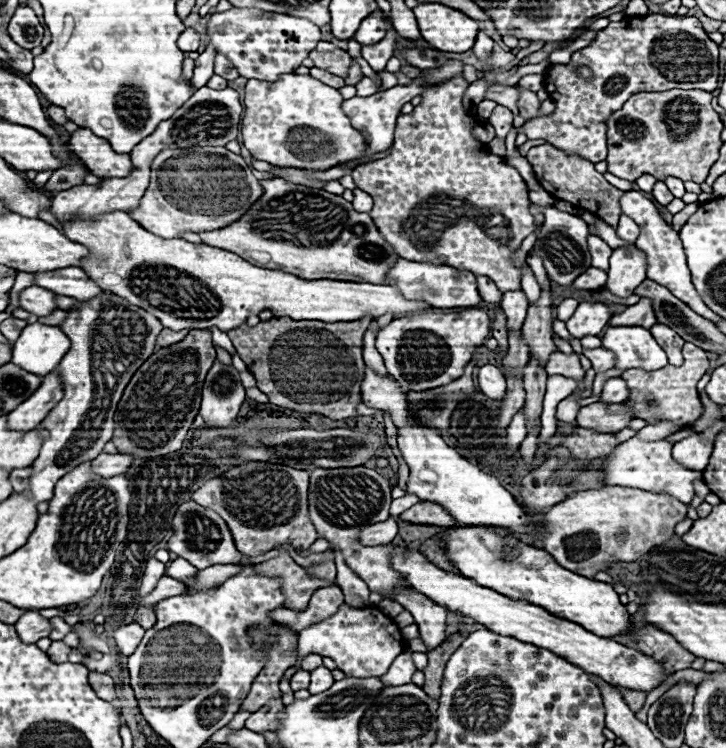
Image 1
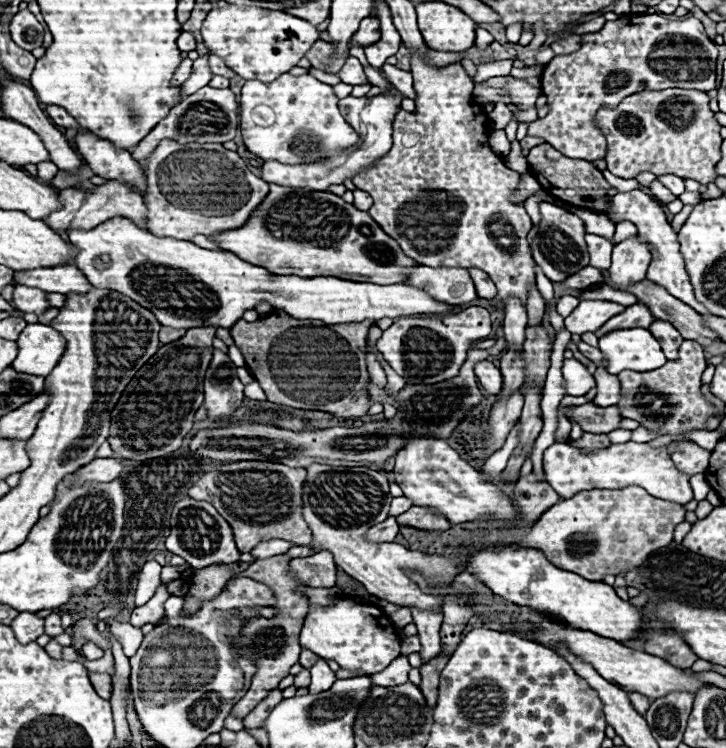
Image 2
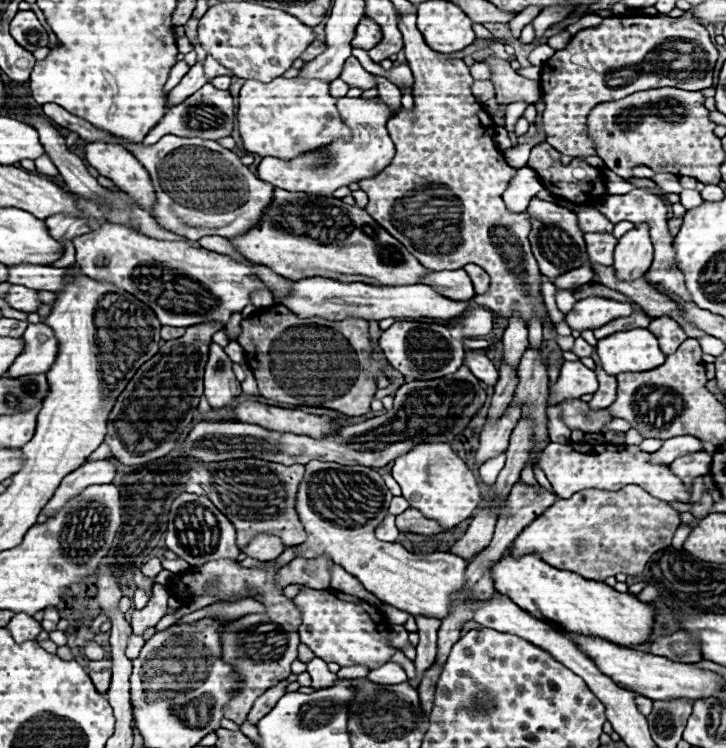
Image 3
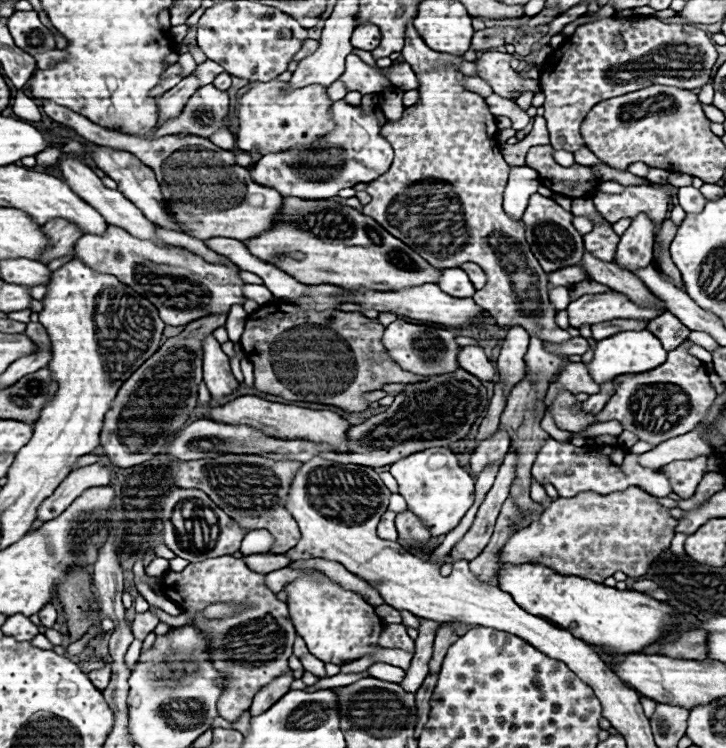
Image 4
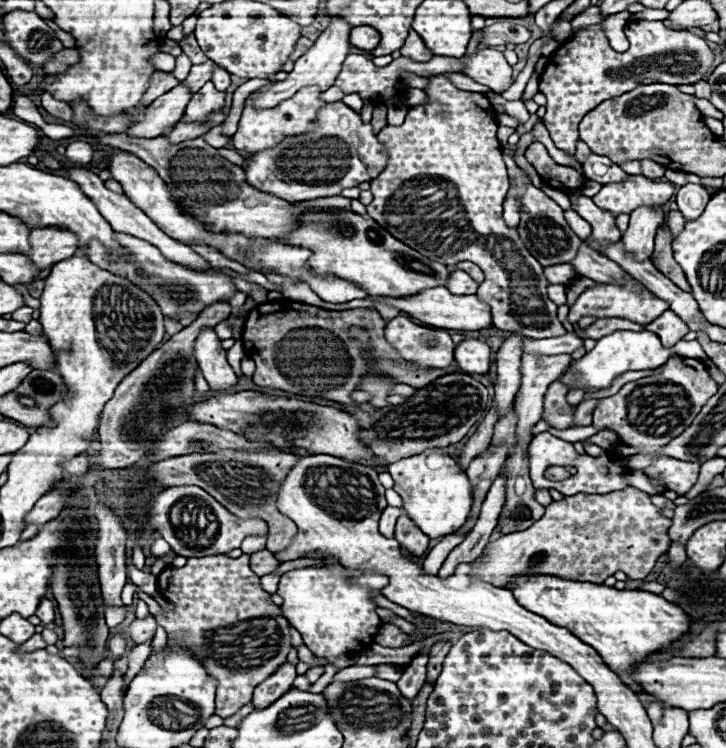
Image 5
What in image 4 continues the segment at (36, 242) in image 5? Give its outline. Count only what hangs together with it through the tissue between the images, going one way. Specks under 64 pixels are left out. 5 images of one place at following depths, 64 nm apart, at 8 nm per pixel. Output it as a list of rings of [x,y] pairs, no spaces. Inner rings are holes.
[[[54,218],[50,222],[46,222],[42,226],[42,232],[48,238],[48,248],[46,252],[40,256],[40,260],[44,264],[48,264],[54,258],[60,256],[68,256],[74,252],[74,242],[82,236],[82,230],[78,230],[78,226],[74,226],[72,222],[66,222],[62,218]]]

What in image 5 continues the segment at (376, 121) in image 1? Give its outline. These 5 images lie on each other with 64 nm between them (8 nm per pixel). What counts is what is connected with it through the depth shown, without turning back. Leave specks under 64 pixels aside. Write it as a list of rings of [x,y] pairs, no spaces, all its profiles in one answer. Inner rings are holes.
[[[330,102],[318,112],[318,130],[286,138],[274,148],[266,148],[262,152],[252,154],[246,160],[244,170],[250,186],[276,194],[278,198],[286,198],[288,202],[304,202],[310,198],[326,198],[326,194],[340,194],[340,190],[358,186],[360,182],[370,182],[386,168],[386,162],[388,150],[386,146],[382,146],[382,142],[378,142],[372,124],[362,122],[360,114],[348,108],[344,102]]]

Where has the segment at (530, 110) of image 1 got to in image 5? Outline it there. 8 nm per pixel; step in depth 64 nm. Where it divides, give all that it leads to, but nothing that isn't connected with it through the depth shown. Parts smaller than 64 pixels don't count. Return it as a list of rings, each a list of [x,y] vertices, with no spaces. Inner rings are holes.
[[[494,48],[476,50],[472,56],[464,56],[462,60],[466,64],[462,74],[470,76],[480,84],[486,84],[496,94],[502,94],[514,82],[512,66],[506,62],[504,54]]]

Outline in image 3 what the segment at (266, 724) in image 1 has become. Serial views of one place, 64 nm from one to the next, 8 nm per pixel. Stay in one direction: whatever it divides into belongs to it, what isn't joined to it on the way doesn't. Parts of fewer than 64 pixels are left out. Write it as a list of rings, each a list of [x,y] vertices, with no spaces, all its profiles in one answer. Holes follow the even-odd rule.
[[[284,680],[278,682],[276,686],[272,686],[270,690],[266,690],[266,692],[254,702],[254,706],[252,706],[250,714],[248,714],[248,722],[254,724],[254,722],[258,722],[258,718],[264,718],[264,716],[274,708],[274,704],[278,702],[278,698],[282,698],[282,694],[286,694],[286,682],[284,682]]]

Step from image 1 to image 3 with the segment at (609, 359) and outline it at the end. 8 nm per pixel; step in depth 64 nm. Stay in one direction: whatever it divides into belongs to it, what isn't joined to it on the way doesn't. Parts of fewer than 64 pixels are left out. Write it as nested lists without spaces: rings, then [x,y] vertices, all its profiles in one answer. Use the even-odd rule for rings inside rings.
[[[576,338],[576,346],[574,346],[574,350],[572,350],[574,354],[578,354],[580,358],[584,358],[584,356],[596,356],[596,350],[594,350],[594,346],[590,346],[584,338]]]

